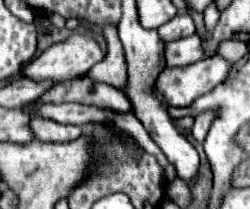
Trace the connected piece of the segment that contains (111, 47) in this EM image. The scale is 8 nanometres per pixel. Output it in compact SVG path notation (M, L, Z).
M107 25L107 27L103 27L103 33L107 39L107 55L87 75L95 81L103 81L117 89L123 89L127 83L127 63L125 63L123 51L121 51L121 41L117 37L117 29Z

